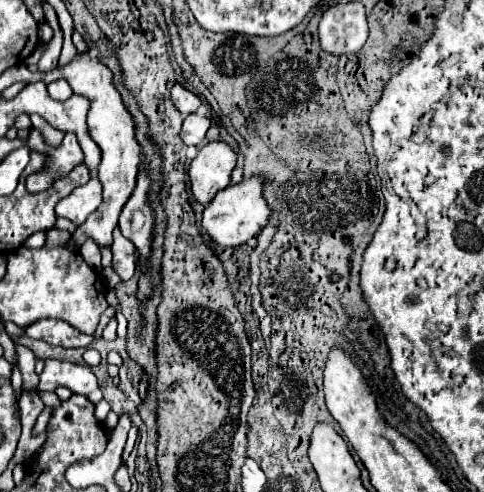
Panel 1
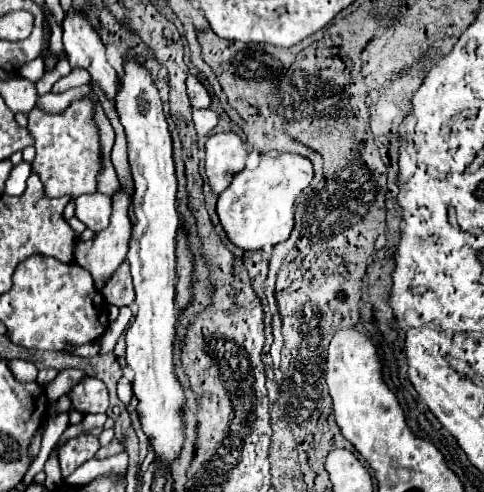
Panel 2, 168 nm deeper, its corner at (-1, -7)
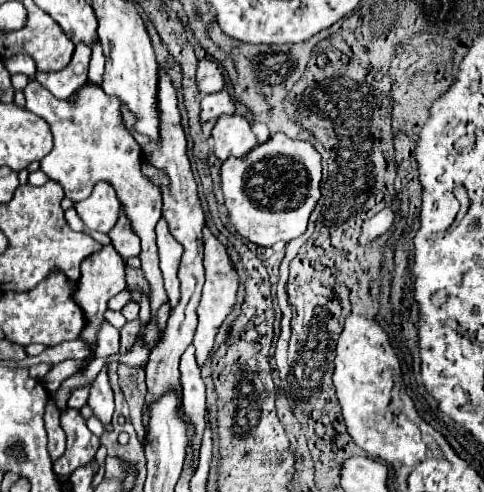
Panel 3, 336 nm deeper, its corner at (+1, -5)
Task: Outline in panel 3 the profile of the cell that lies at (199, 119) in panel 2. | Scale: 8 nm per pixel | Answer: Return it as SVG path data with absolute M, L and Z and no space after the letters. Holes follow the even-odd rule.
M228 90L216 92L216 94L206 94L202 98L202 112L200 112L200 120L208 122L212 118L218 118L222 114L234 114L236 106L234 100L230 98Z

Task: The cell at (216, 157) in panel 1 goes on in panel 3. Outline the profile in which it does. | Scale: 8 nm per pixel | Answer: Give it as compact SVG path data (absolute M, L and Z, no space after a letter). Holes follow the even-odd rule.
M242 114L220 116L212 130L212 138L218 160L226 160L228 156L244 156L258 144L250 122Z

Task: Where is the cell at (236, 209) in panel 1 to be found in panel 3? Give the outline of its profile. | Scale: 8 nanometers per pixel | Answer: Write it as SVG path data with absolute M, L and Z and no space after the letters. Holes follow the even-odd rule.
M278 132L268 142L252 148L244 158L228 158L222 164L222 190L226 198L226 208L230 212L230 222L234 224L240 236L248 238L258 246L274 246L276 242L290 242L306 232L310 214L320 198L320 180L322 180L322 166L316 148L310 142L294 140Z

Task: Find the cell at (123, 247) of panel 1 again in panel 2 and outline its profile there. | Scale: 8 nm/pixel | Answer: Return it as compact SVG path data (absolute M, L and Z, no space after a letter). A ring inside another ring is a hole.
M128 262L120 264L118 272L114 272L112 280L102 288L102 294L108 304L114 306L124 306L134 302L134 288L132 288L132 276L130 276L130 266Z

